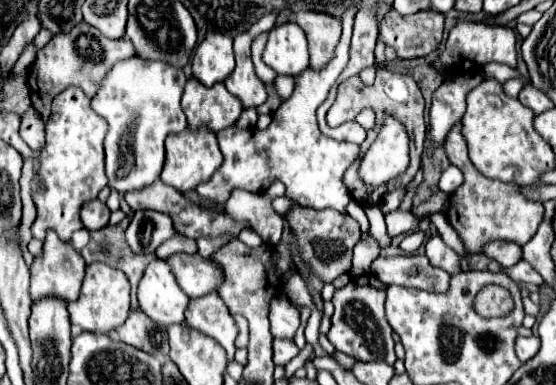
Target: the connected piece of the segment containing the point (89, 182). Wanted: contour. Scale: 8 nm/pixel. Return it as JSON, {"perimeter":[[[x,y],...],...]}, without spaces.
{"perimeter":[[[66,88],[52,100],[52,114],[46,122],[46,144],[38,152],[36,176],[42,188],[32,194],[38,216],[32,224],[32,236],[44,240],[46,230],[54,230],[60,240],[70,240],[70,236],[82,228],[80,208],[84,202],[94,200],[98,192],[106,186],[104,174],[104,136],[106,120],[100,118],[92,108],[88,96],[80,88]]]}

